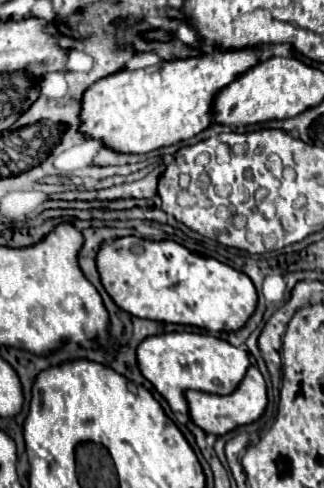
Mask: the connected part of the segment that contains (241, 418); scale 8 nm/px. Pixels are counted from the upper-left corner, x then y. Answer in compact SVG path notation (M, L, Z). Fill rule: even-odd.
M249 366L243 382L239 384L239 388L233 394L217 396L217 394L205 394L205 392L187 392L187 400L189 400L191 420L207 434L223 436L223 434L235 430L237 426L251 424L263 416L263 412L267 408L267 386L265 386L265 378L259 372L259 368Z

